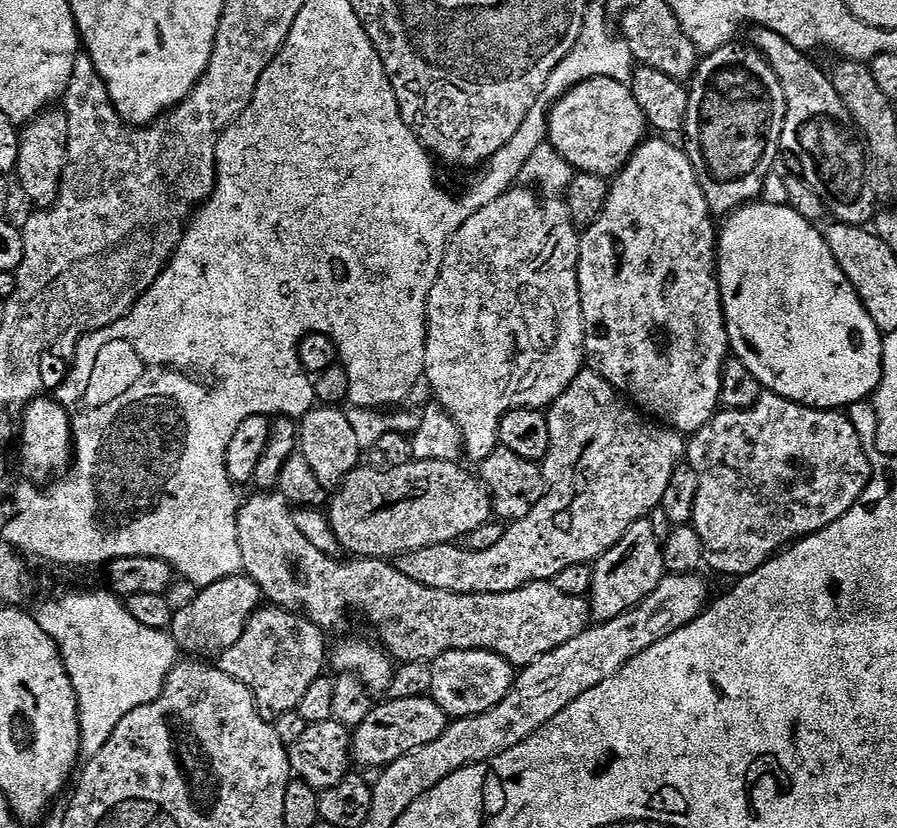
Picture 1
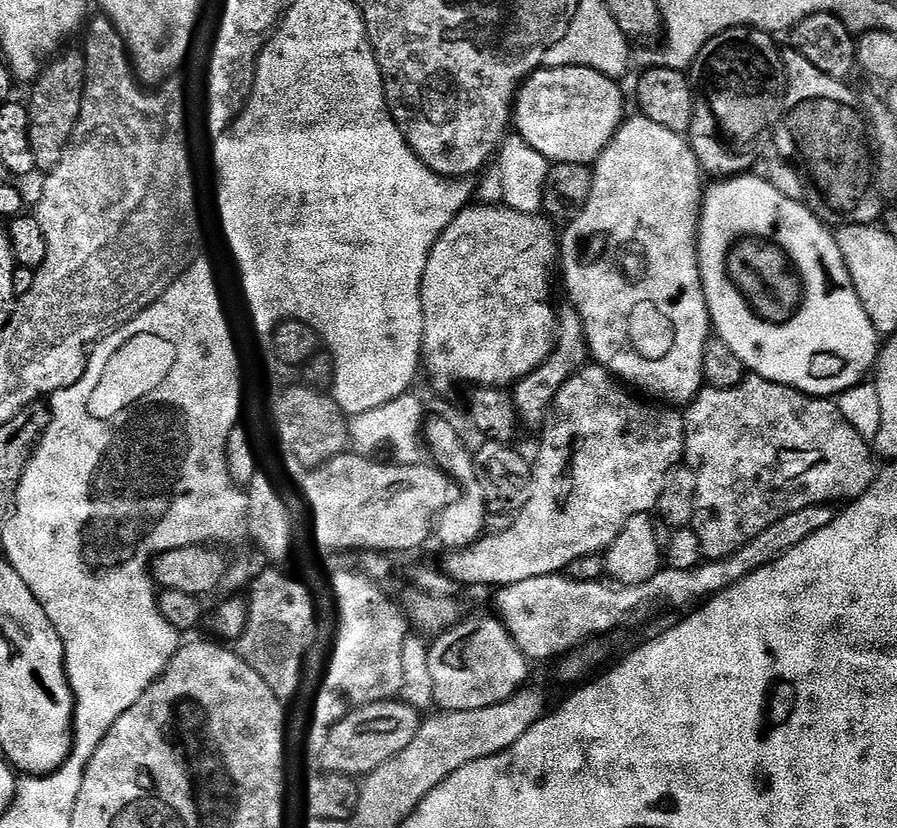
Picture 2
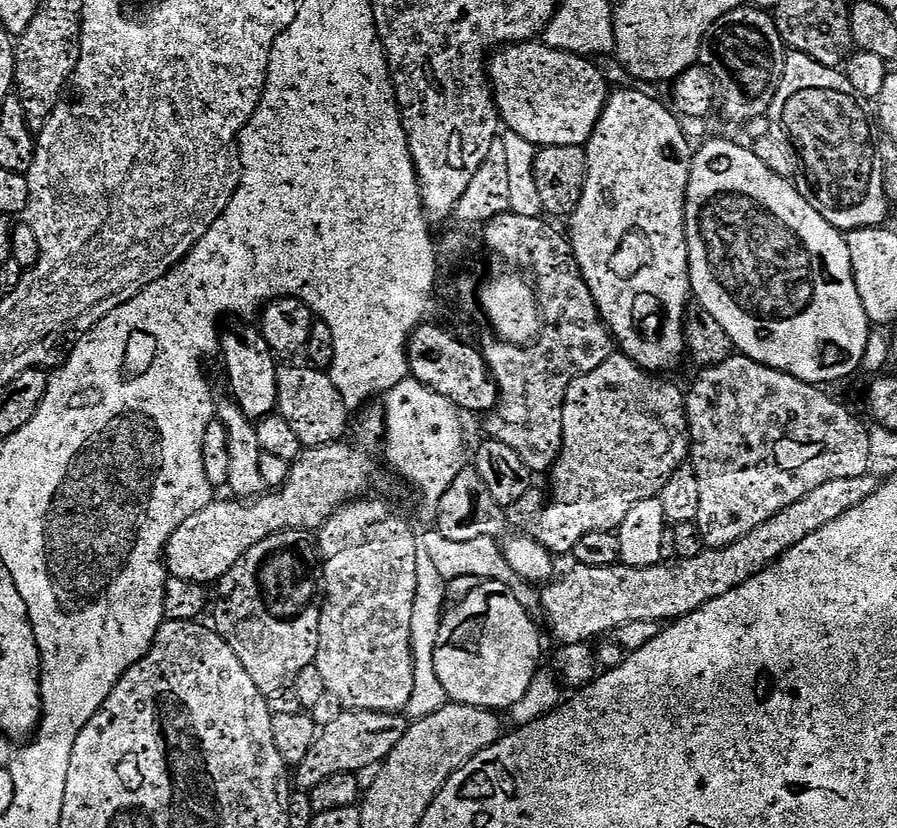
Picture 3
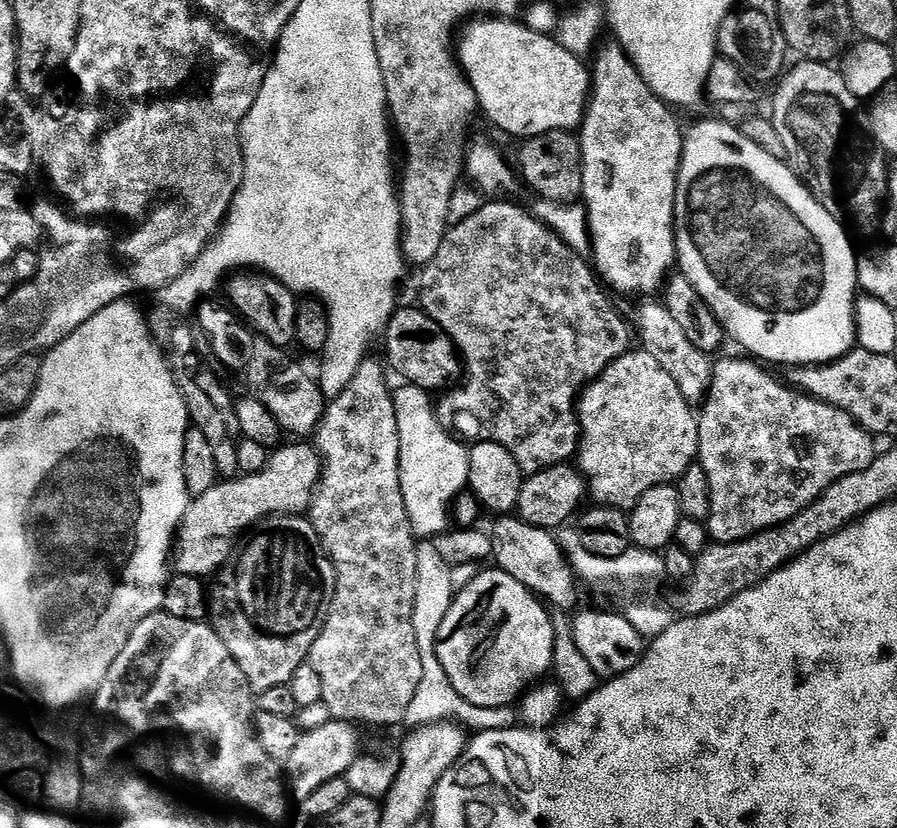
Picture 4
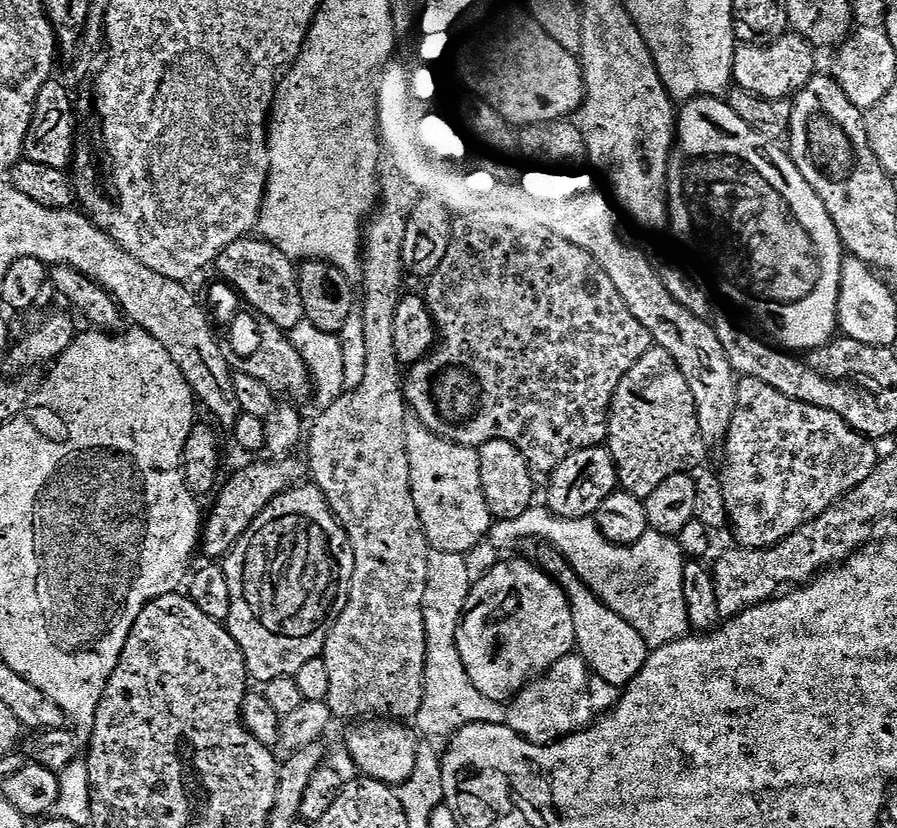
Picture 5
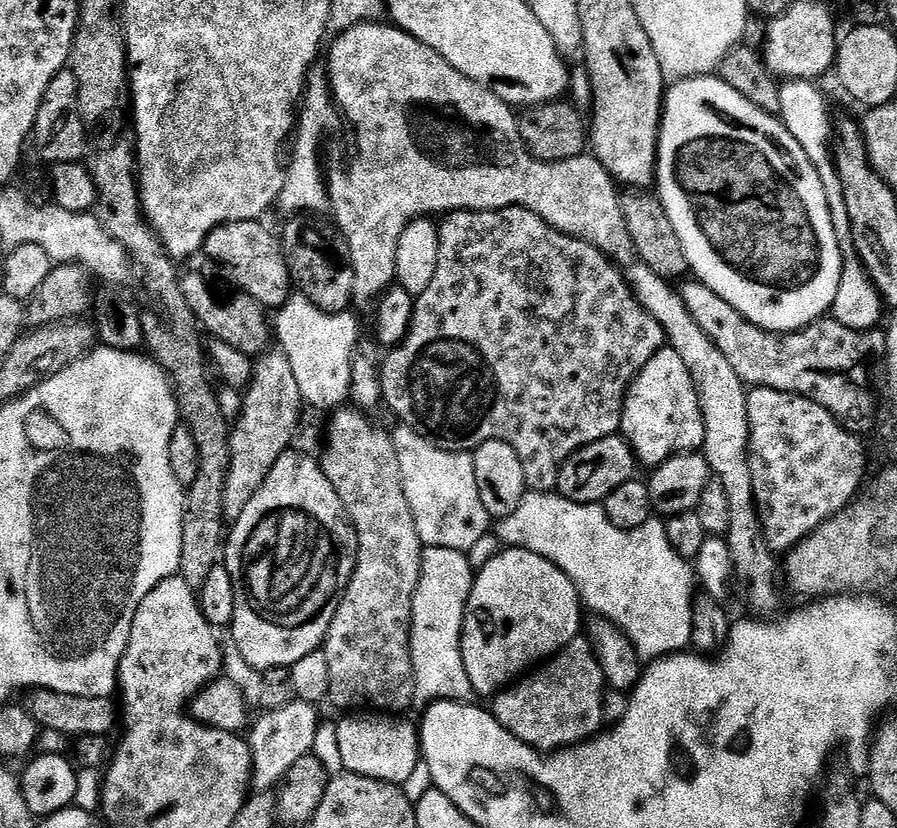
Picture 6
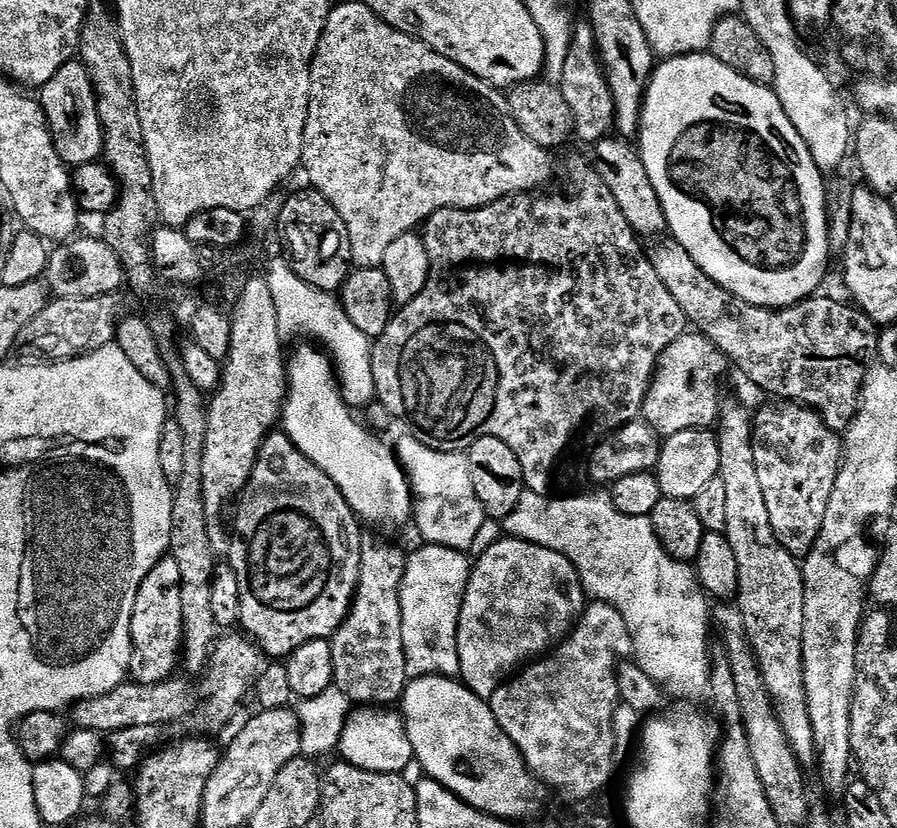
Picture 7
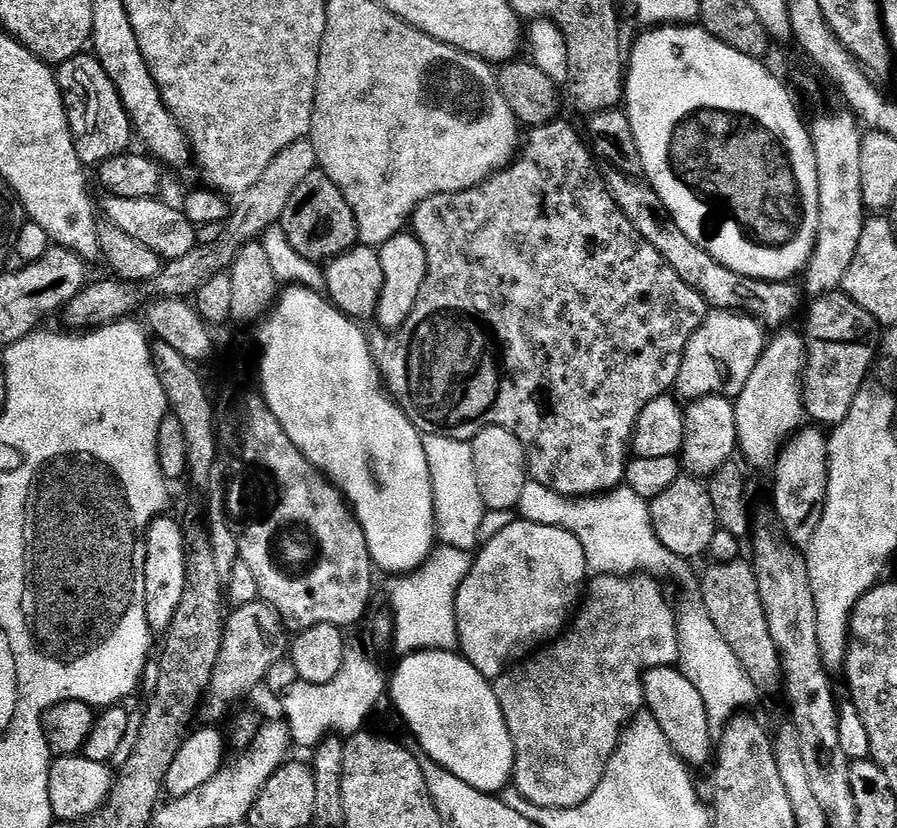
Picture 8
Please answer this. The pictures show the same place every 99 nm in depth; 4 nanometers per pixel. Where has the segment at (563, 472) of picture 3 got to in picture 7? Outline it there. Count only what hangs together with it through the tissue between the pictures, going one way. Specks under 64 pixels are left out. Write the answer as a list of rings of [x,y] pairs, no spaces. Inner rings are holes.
[[[695,330],[685,331],[683,336],[670,342],[670,346],[666,346],[666,350],[660,355],[660,361],[656,364],[656,374],[644,399],[643,419],[647,420],[648,425],[664,438],[690,428],[711,429],[720,419],[722,407],[720,379],[723,378],[724,371],[729,371],[729,368],[730,365],[724,359],[724,355],[705,336],[701,336]]]

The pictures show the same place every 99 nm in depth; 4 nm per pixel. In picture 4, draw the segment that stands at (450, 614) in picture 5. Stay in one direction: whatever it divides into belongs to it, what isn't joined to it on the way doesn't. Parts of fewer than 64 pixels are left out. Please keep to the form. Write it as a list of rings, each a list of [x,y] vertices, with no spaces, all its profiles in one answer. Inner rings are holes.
[[[422,540],[416,547],[416,588],[414,604],[414,630],[418,638],[419,654],[422,656],[422,679],[418,682],[417,693],[406,710],[404,724],[410,728],[420,728],[422,725],[455,722],[467,729],[477,732],[493,732],[494,730],[517,727],[519,713],[513,705],[506,707],[478,707],[466,702],[446,675],[441,662],[438,661],[436,636],[441,628],[443,618],[455,600],[453,567],[446,561],[432,540]]]

